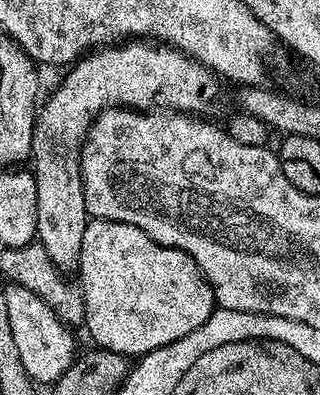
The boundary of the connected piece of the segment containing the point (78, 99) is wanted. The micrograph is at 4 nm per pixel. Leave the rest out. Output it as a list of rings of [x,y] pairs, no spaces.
[[[116,44],[110,48],[99,48],[80,58],[67,72],[63,83],[52,92],[51,99],[38,107],[29,162],[37,184],[38,245],[45,248],[49,260],[58,270],[75,272],[81,260],[81,236],[85,236],[89,221],[83,195],[83,173],[79,171],[79,155],[83,152],[83,140],[90,132],[96,114],[104,108],[125,107],[144,112],[199,112],[214,96],[217,78],[206,66],[200,66],[180,50],[160,48],[155,44]]]

